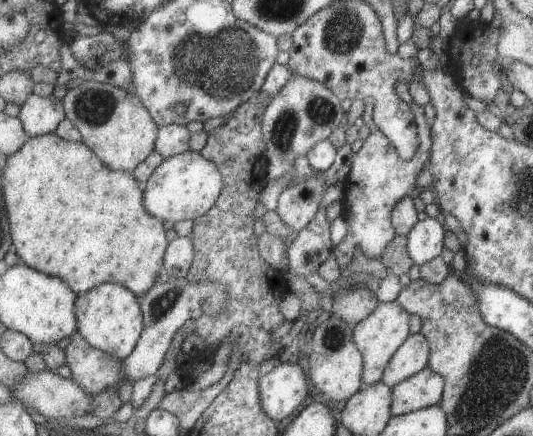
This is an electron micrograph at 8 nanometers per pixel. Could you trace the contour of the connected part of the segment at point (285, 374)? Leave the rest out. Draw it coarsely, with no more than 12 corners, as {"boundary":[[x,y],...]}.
{"boundary":[[280,362],[259,378],[261,406],[285,419],[307,395],[299,365]]}

